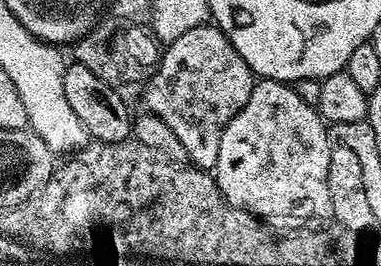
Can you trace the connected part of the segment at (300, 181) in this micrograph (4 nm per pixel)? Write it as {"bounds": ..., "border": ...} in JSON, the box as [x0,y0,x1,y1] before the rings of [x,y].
{"bounds":[212,80,330,218],"border":[[[258,80],[254,83],[252,96],[248,96],[248,104],[240,108],[240,112],[226,125],[220,136],[220,156],[216,156],[216,164],[212,167],[212,175],[218,184],[218,191],[227,199],[231,207],[237,207],[247,215],[259,214],[262,218],[278,218],[281,214],[290,214],[293,210],[303,210],[306,214],[322,214],[330,210],[330,189],[328,188],[328,168],[330,167],[330,141],[326,135],[328,126],[315,107],[308,105],[294,91],[293,85],[285,82]]]}

